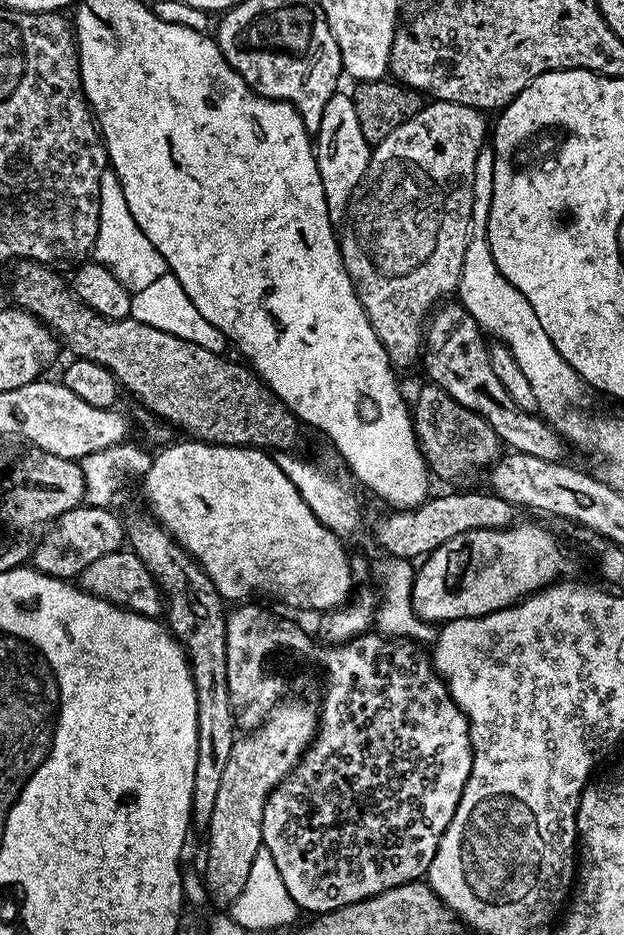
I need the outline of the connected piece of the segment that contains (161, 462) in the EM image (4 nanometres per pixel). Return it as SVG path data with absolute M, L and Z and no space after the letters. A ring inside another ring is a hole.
M185 441L152 456L152 464L142 476L144 496L154 519L204 567L211 580L248 580L250 591L260 596L277 596L292 608L313 608L316 614L331 612L348 603L354 587L345 541L314 516L267 451L255 446ZM200 496L204 496L204 504L212 496L212 508L200 508Z

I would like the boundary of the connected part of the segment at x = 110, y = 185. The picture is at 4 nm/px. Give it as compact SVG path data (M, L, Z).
M111 170L104 171L100 183L100 221L94 260L97 264L105 264L114 278L118 278L118 282L122 282L131 293L146 290L150 282L155 282L168 272L168 264L162 254L158 254L154 242L150 242L150 238L142 234L138 222L134 222L134 214L130 214L130 206L126 206L126 194L120 180Z

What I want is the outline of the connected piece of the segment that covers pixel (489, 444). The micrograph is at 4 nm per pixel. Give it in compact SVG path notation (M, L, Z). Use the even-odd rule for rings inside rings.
M431 382L425 385L416 396L416 404L414 400L411 414L416 426L416 439L431 471L435 475L437 472L444 480L464 480L475 472L491 469L502 455L498 434L494 434L492 427L478 414L454 402L446 390Z

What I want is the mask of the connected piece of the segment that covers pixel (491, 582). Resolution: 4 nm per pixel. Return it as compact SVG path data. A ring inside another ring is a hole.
M520 523L494 530L470 530L458 538L450 538L450 542L428 553L421 563L425 564L419 565L413 582L412 604L421 620L447 622L465 620L467 616L485 616L499 608L509 608L533 592L557 583L568 568L568 556L563 546L556 541L550 529L540 524Z

